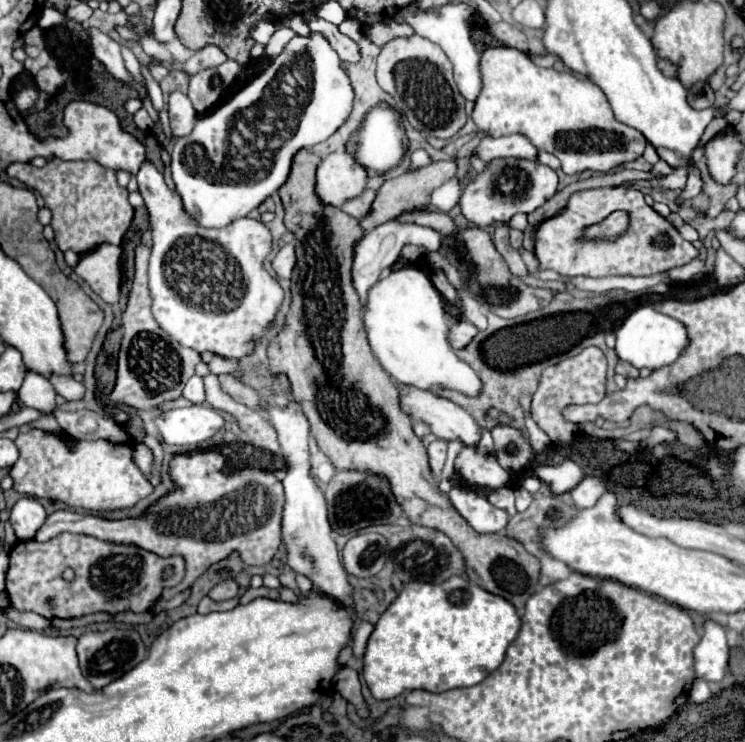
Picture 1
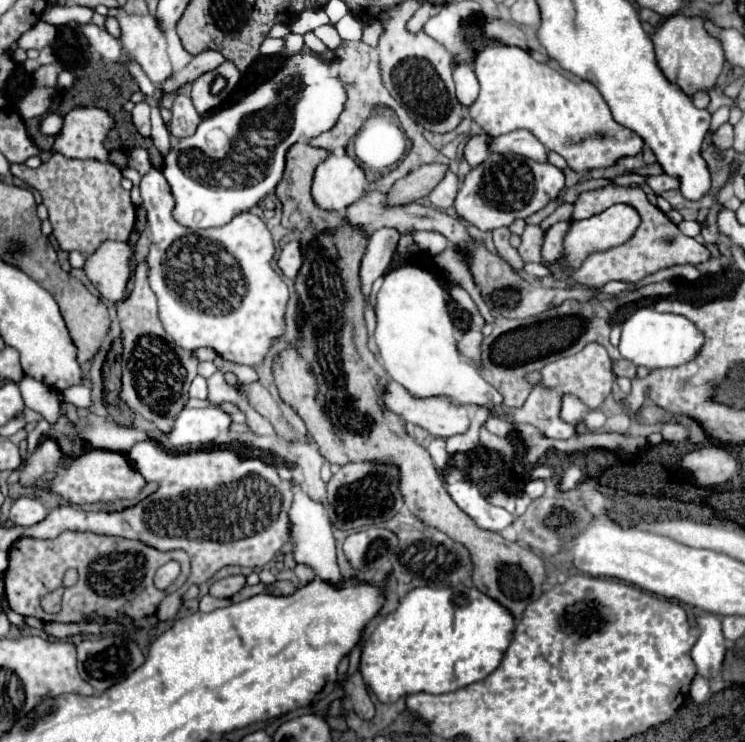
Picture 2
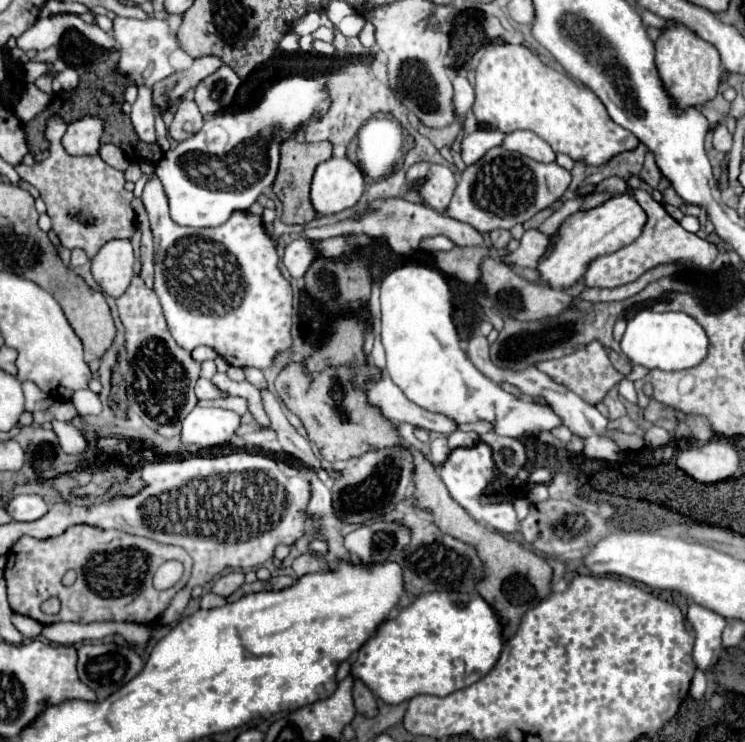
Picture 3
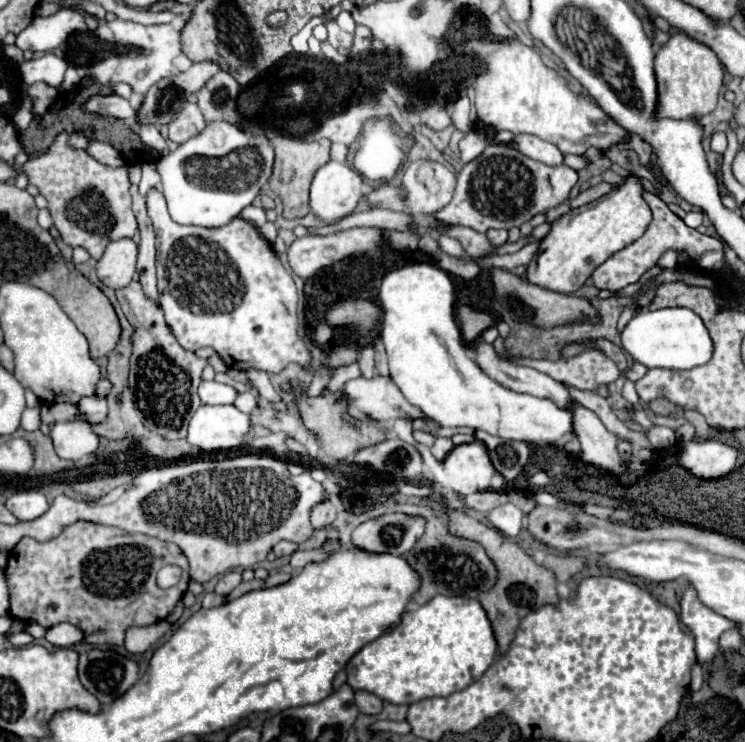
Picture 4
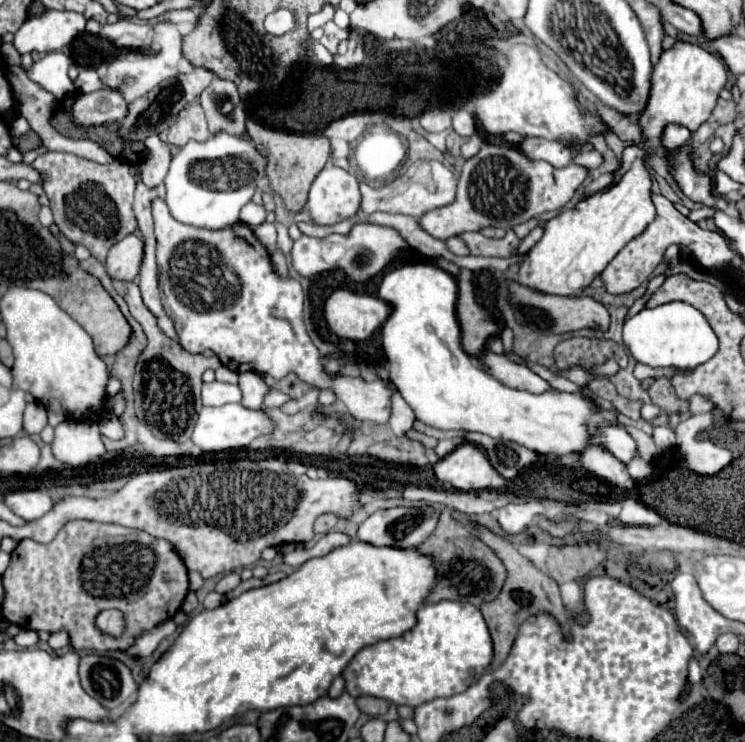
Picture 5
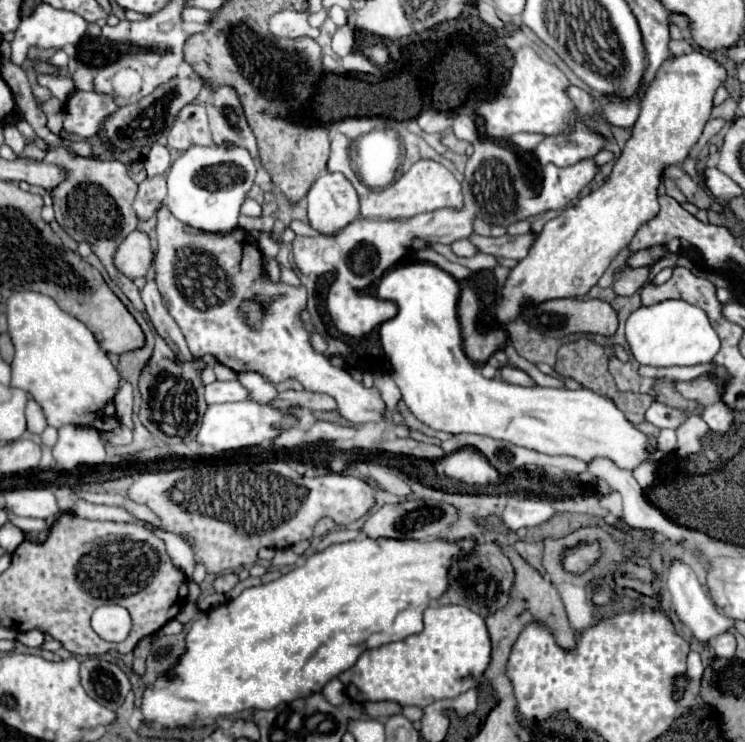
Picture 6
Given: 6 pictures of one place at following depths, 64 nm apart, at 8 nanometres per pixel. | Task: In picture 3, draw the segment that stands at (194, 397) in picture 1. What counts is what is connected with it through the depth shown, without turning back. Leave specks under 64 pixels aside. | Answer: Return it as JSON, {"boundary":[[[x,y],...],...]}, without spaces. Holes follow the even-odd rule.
{"boundary":[[[198,378],[198,382],[196,382],[196,388],[194,388],[194,392],[196,392],[196,398],[198,400],[214,400],[214,398],[224,398],[224,394],[210,382],[210,380],[206,380],[206,378]]]}

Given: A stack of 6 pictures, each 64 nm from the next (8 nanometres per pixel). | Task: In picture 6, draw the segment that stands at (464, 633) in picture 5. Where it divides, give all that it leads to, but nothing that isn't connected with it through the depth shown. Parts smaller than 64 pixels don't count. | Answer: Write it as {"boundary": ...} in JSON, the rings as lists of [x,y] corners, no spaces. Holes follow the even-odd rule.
{"boundary":[[[428,606],[424,630],[400,642],[390,642],[360,654],[356,664],[338,678],[346,684],[348,698],[360,702],[392,700],[400,706],[424,708],[440,698],[456,698],[476,686],[490,664],[490,636],[484,618],[468,606]]]}

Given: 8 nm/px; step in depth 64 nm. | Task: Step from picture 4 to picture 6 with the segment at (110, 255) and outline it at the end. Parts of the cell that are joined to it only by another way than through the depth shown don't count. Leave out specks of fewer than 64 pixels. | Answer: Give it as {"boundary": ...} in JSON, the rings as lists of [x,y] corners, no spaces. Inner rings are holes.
{"boundary":[[[134,230],[126,236],[126,240],[114,252],[114,266],[118,272],[128,276],[130,280],[142,278],[150,272],[154,252],[152,242],[144,232]]]}

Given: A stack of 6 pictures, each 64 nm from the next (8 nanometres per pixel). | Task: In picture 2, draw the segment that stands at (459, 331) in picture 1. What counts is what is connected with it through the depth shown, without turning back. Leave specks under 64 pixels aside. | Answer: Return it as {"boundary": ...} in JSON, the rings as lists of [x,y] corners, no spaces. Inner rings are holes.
{"boundary":[[[462,330],[460,338],[458,338],[458,352],[466,358],[470,358],[472,362],[480,364],[480,342],[482,342],[482,332],[478,330]]]}

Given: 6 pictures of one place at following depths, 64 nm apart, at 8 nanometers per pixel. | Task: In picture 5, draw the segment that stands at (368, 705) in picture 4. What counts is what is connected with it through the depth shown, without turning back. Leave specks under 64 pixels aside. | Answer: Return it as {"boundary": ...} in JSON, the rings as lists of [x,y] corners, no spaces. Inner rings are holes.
{"boundary":[[[358,696],[356,704],[358,704],[360,712],[364,712],[368,716],[382,716],[388,712],[388,702],[374,698],[374,696]]]}

